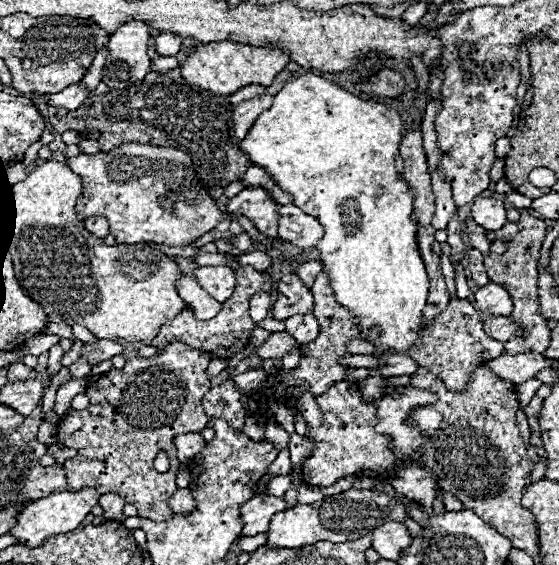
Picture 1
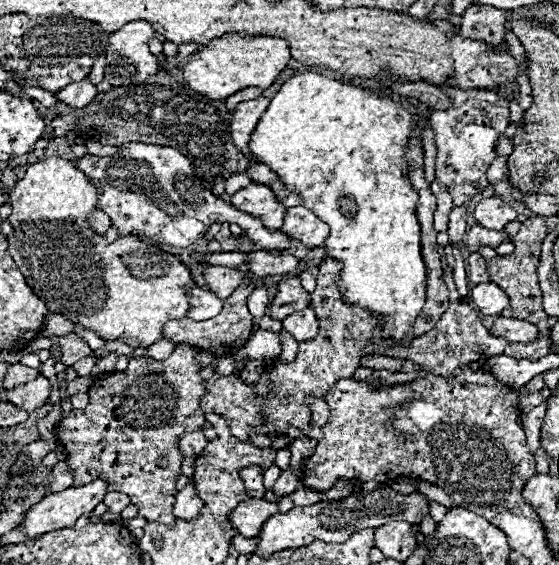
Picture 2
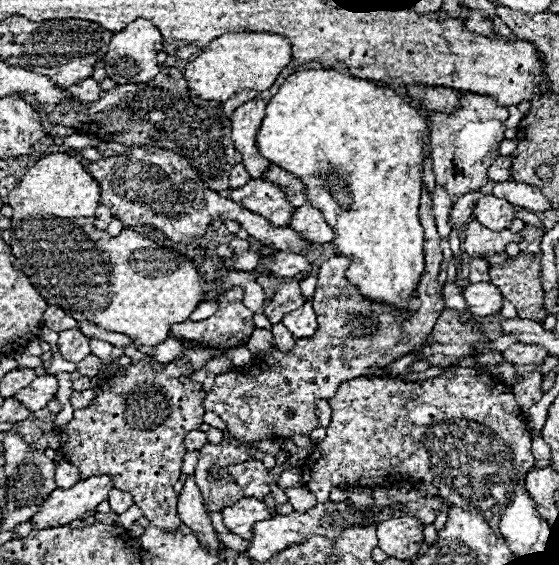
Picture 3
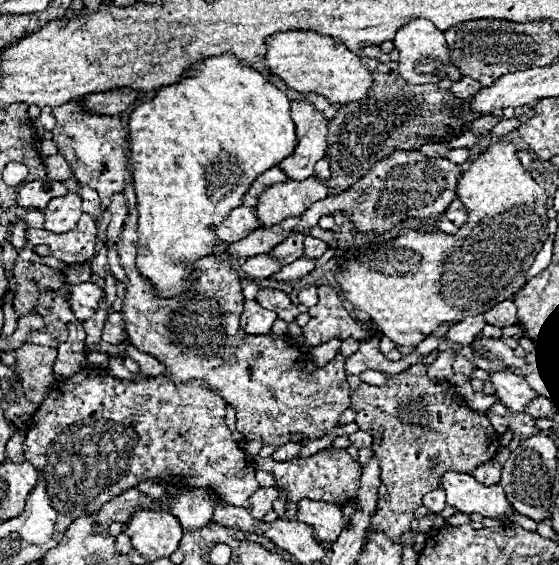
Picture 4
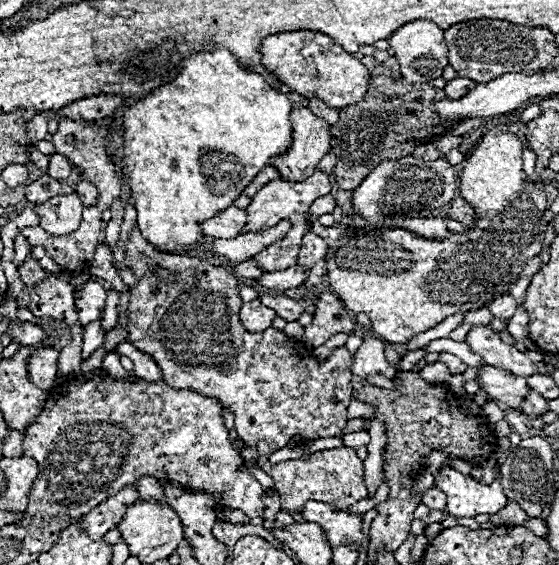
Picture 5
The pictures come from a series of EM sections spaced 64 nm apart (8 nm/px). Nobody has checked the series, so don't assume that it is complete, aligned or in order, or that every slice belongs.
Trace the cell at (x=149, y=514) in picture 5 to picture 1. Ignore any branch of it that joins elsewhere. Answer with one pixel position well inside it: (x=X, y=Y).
(x=392, y=540)

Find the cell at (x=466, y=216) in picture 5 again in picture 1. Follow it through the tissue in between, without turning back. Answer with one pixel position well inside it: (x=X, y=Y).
(x=99, y=226)

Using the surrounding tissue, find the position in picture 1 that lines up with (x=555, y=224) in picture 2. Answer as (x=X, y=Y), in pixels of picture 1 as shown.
(x=555, y=224)

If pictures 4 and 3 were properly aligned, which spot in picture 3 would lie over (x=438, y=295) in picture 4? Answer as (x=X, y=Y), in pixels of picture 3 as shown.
(x=120, y=295)

